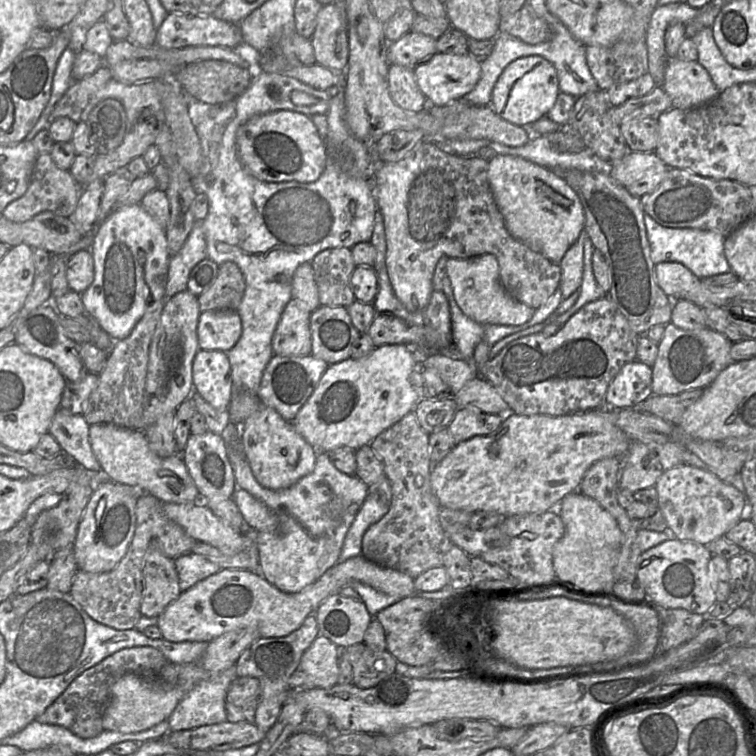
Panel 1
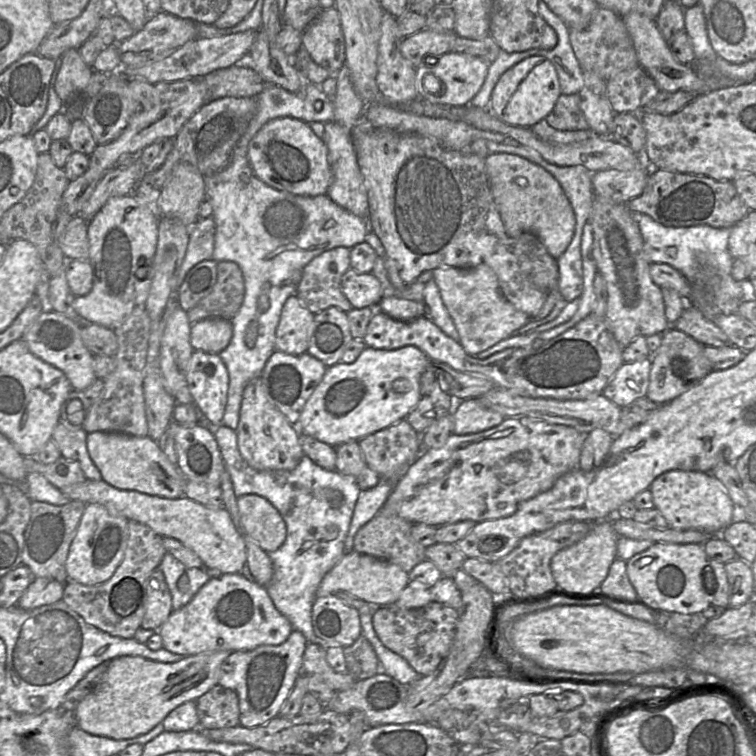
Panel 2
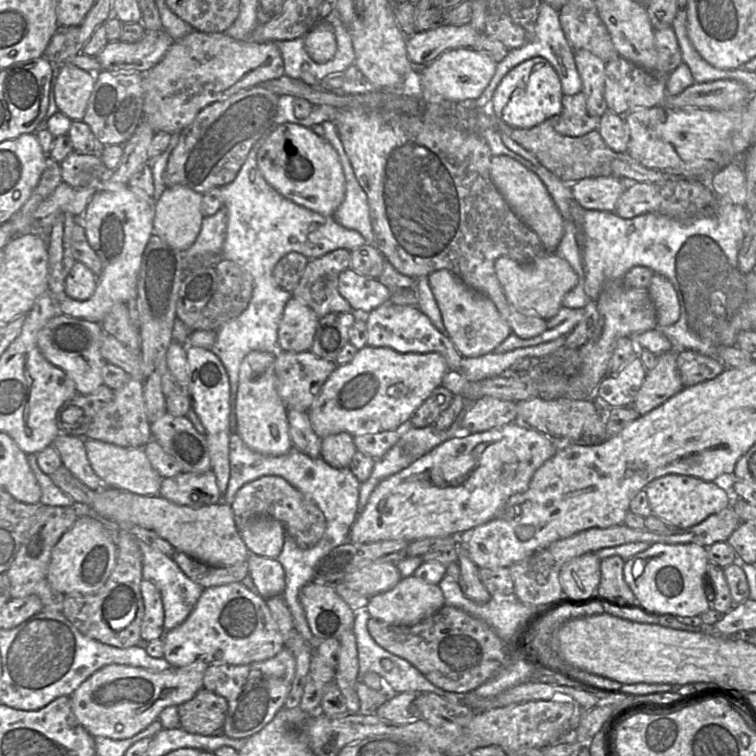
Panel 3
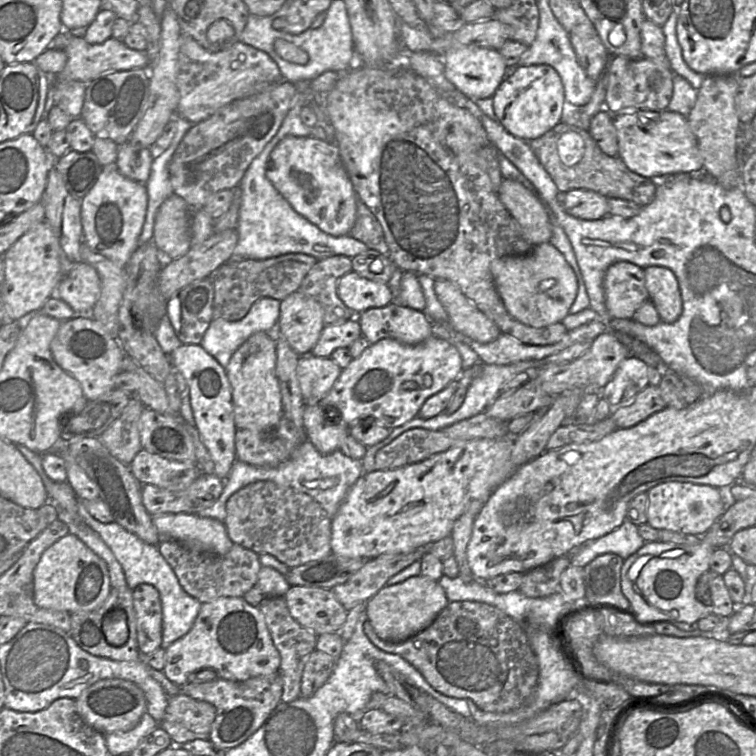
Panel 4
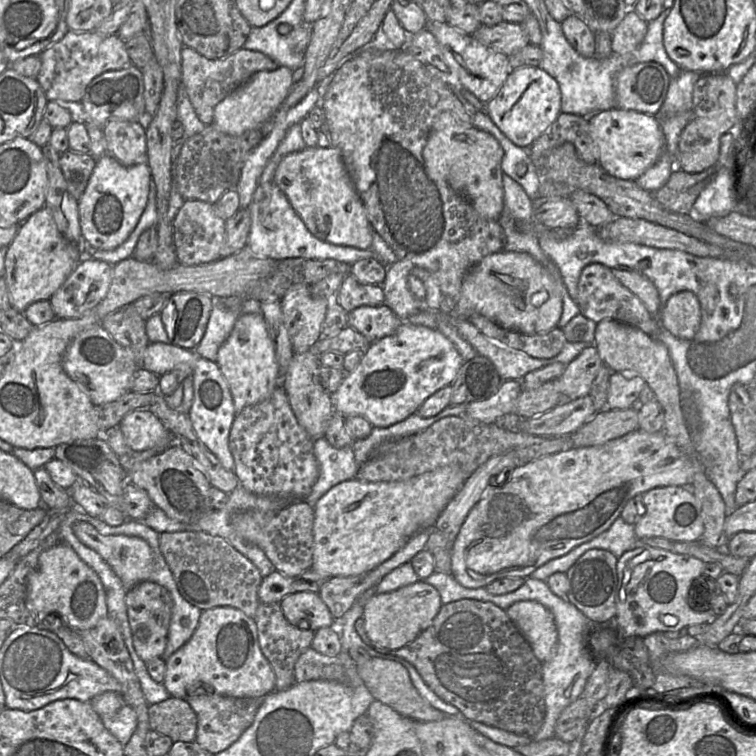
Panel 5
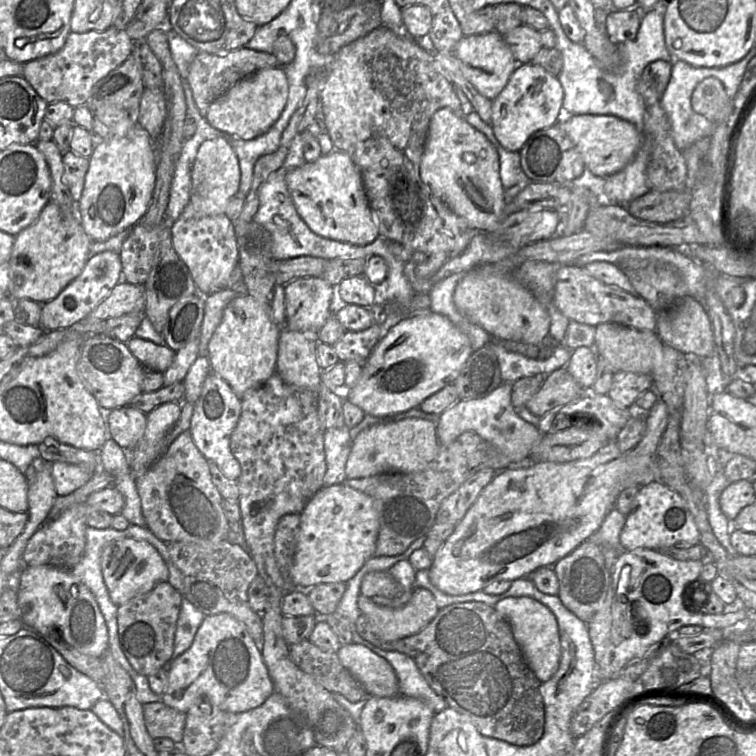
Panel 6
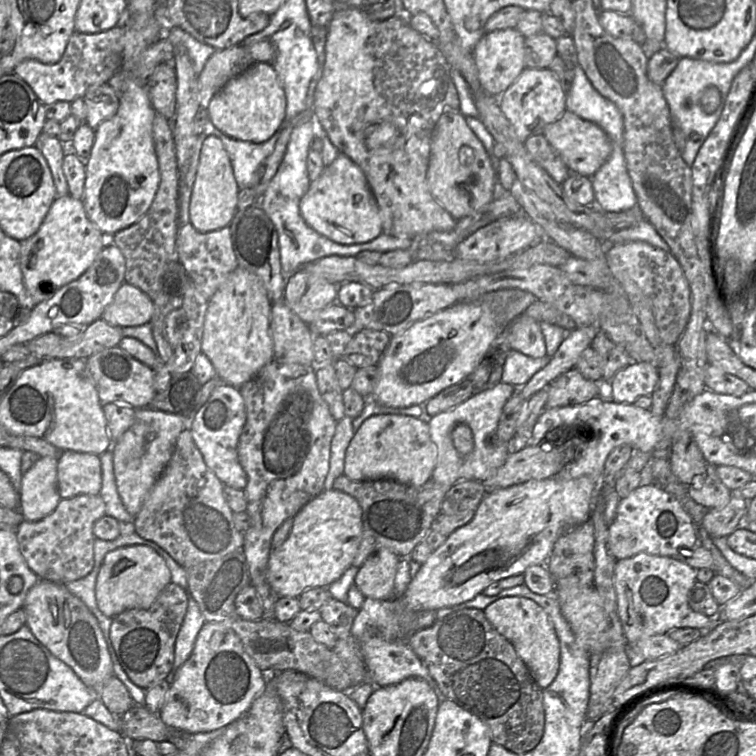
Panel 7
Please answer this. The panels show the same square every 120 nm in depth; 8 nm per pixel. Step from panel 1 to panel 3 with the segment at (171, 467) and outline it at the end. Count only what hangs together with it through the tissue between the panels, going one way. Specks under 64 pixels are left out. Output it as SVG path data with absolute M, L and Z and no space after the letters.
M84 439L87 458L107 487L125 489L142 496L158 496L163 478L154 470L143 448L124 448L94 439Z

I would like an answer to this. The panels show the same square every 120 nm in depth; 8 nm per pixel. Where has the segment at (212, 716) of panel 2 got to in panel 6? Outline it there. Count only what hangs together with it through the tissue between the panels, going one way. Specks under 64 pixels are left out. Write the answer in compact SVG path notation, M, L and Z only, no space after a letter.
M161 700L142 704L145 727L151 738L170 738L176 745L183 740L186 713L177 711Z

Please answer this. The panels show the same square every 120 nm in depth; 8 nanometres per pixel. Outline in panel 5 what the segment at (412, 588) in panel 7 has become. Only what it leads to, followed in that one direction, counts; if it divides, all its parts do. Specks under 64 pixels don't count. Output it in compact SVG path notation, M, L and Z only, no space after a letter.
M639 428L602 445L572 447L521 464L492 484L468 513L450 548L450 574L471 589L504 577L528 578L543 564L606 531L635 495L662 486L690 488L693 476L694 459L683 454L662 431L647 433Z

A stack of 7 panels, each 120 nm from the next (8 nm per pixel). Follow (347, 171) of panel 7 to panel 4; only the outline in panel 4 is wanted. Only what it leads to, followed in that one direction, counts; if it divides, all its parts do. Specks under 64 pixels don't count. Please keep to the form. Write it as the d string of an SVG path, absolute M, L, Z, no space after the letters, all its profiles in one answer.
M285 136L272 150L266 176L292 208L323 232L349 235L356 221L359 201L334 143L313 136Z

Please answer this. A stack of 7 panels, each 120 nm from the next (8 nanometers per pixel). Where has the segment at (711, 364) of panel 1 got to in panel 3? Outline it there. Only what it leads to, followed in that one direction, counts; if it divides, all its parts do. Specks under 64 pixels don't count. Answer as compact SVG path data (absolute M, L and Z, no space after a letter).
M671 350L657 357L656 366L646 372L633 408L643 416L682 391L684 385L677 368L678 351Z

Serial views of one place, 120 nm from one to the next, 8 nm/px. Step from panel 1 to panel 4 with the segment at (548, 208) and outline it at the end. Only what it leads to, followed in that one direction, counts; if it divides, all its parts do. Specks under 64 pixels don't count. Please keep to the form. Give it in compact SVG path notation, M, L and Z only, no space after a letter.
M504 178L497 193L502 204L518 224L526 241L533 246L549 242L552 225L546 206L536 194L521 183Z

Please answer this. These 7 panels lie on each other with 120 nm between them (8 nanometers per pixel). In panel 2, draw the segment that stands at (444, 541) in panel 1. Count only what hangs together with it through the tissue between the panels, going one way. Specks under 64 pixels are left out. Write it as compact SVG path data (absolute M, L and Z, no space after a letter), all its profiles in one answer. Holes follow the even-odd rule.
M407 419L372 433L358 443L367 466L393 486L407 473L423 451L421 434L411 427ZM382 507L378 514L357 532L353 550L396 564L409 573L416 565L426 560L426 548L411 536L413 525L399 517L394 509Z

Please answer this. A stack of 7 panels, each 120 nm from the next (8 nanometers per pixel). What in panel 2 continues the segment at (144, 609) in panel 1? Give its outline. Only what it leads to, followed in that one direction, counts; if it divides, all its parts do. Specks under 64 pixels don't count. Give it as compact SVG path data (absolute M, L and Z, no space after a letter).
M155 568L145 585L145 612L141 628L158 631L172 612L172 599L161 570Z

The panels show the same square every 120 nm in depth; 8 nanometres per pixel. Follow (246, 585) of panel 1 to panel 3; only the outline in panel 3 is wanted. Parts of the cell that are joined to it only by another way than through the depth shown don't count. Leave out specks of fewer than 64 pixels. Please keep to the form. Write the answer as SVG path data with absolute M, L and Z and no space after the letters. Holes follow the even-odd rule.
M371 562L347 573L341 582L370 598L391 590L401 579L397 564ZM242 582L205 588L194 609L180 625L163 634L164 656L170 667L179 668L204 662L206 664L246 665L261 662L283 649L283 638L271 616L264 598L251 592Z

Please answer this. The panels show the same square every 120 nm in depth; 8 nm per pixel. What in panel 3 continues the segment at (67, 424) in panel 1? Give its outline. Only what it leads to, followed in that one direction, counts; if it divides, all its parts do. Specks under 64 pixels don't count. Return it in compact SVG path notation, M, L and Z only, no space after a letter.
M60 433L53 442L63 465L91 490L103 486L87 458L84 439L78 436Z

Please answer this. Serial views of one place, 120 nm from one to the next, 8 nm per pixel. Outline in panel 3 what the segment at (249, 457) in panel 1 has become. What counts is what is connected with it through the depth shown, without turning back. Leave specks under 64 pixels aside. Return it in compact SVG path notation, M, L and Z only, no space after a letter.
M253 350L243 359L239 369L236 398L236 433L251 450L268 456L281 456L292 447L287 408L276 390L275 354Z

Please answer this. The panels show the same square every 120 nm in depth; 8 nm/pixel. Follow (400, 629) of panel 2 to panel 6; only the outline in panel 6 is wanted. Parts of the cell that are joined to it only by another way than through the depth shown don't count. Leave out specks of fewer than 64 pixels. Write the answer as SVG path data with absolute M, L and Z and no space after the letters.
M475 601L457 603L447 606L446 608L440 609L436 617L428 624L428 626L417 634L390 642L381 640L375 634L372 621L363 614L361 614L356 621L356 629L361 638L371 643L375 647L385 651L396 651L411 657L430 687L445 699L449 707L452 707L462 714L468 716L470 720L476 725L483 737L487 736L496 738L517 746L530 746L537 743L543 736L545 727L545 708L543 697L540 692L542 682L536 677L536 675L528 666L521 648L513 636L510 625L499 616L493 606Z

